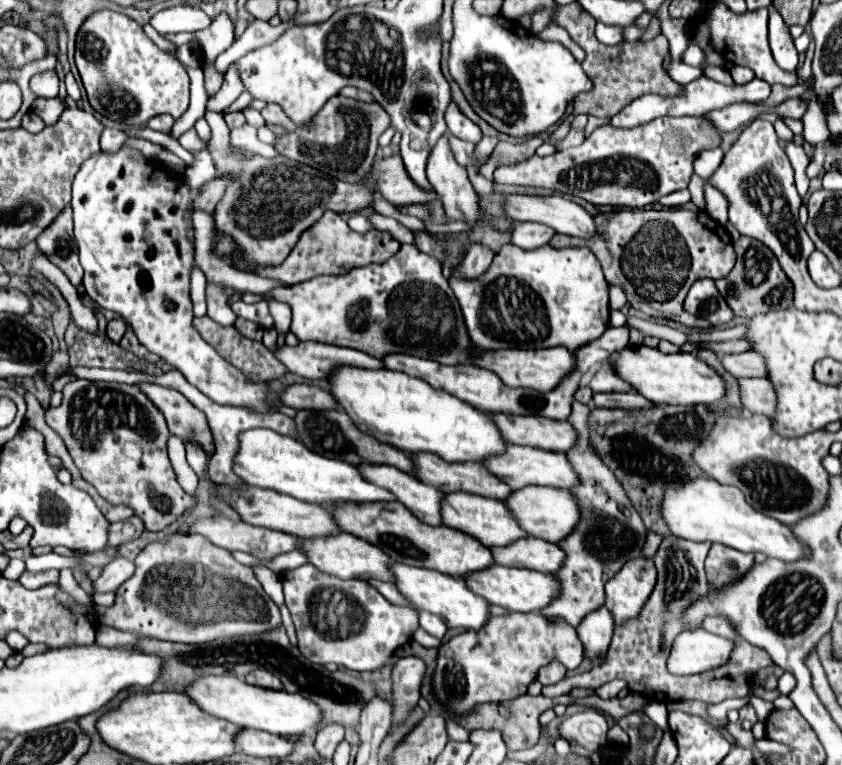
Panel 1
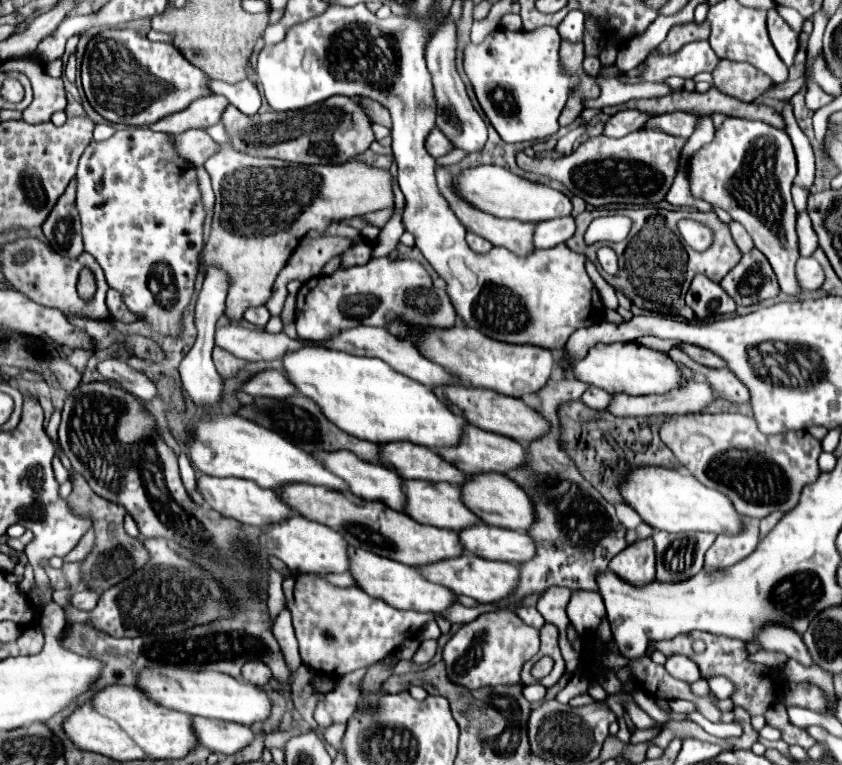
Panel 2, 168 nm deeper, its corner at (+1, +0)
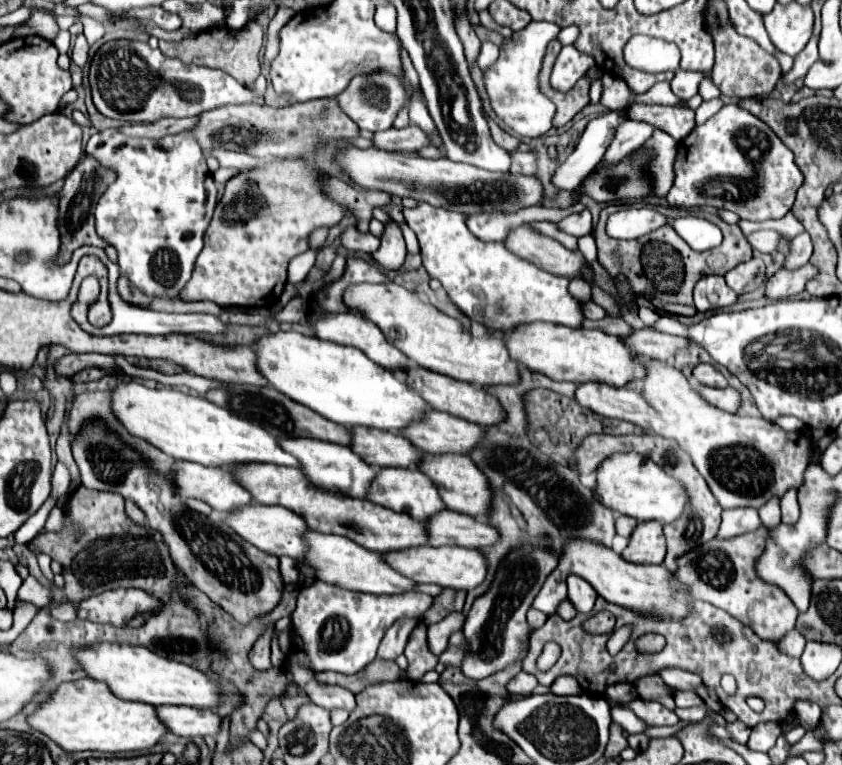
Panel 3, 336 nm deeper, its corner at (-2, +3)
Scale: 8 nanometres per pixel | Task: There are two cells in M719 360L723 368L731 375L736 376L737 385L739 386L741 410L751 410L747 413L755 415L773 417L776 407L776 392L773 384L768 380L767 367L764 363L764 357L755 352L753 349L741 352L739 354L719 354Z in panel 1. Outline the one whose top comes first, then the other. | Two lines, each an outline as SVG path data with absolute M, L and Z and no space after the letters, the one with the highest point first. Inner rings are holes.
M753 349L739 354L719 354L723 368L736 377L768 377L764 357Z
M736 377L739 386L741 410L751 410L747 413L755 415L762 414L764 416L773 417L776 407L776 392L774 392L773 384L768 377Z

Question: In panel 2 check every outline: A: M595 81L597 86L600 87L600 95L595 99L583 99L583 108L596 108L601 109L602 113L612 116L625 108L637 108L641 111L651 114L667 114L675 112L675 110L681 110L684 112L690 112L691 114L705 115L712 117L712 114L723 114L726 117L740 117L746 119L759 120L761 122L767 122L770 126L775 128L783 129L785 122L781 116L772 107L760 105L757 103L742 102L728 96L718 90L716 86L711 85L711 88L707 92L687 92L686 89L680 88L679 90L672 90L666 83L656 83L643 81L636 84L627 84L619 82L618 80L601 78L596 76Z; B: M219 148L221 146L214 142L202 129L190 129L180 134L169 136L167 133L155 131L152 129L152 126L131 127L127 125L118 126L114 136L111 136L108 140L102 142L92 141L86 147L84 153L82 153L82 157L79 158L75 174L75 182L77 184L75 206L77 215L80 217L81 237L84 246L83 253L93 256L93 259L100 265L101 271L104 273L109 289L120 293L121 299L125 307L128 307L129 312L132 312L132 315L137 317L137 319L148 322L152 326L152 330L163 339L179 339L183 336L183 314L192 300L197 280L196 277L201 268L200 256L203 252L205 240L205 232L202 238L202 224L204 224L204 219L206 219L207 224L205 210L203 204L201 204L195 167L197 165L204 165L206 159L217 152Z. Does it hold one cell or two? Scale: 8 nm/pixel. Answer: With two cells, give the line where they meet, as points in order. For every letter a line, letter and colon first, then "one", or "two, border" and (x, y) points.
A: two, border (673, 90), (659, 96), (632, 98), (622, 104), (604, 106), (601, 109)
B: two, border (172, 136), (171, 140), (176, 152), (195, 166)

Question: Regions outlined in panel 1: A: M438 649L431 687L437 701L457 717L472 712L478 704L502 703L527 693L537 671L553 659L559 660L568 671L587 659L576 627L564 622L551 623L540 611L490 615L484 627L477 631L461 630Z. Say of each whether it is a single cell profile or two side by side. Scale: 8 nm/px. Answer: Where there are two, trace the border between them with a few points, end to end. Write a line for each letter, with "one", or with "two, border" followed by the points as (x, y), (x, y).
A: one

